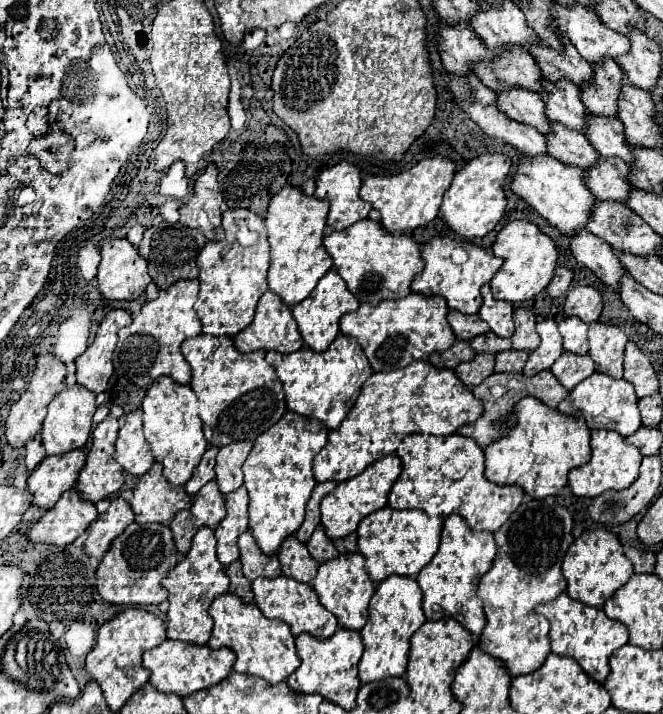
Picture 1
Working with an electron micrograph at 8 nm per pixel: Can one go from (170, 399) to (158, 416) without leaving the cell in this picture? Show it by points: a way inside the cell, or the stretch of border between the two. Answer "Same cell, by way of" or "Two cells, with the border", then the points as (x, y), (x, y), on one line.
Same cell, by way of (166, 410)

